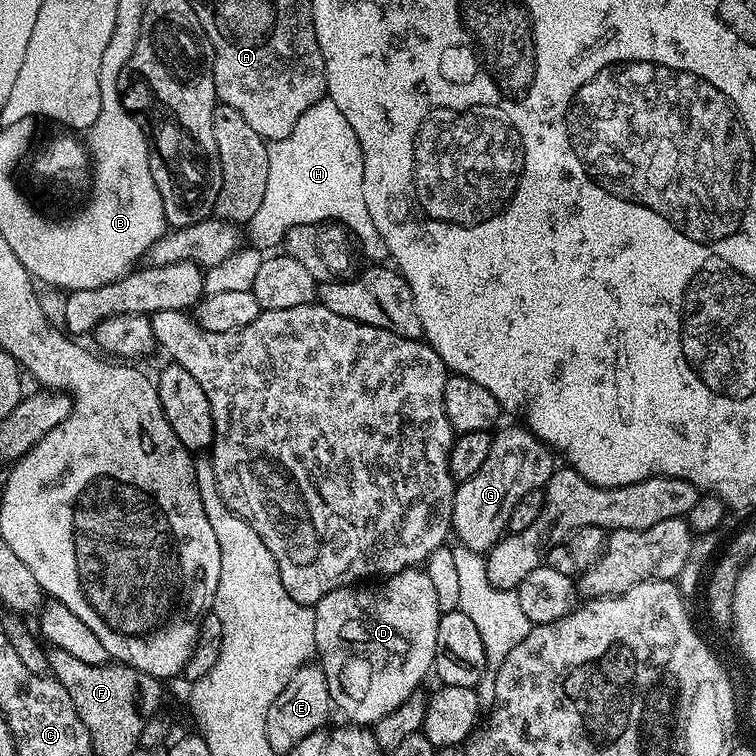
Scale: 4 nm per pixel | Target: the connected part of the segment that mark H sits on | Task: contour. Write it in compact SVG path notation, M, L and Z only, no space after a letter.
M325 98L310 106L286 138L271 141L268 161L270 174L266 174L266 195L254 218L246 225L247 239L249 236L258 247L272 250L275 244L283 241L291 227L339 222L351 232L359 251L372 259L369 261L389 259L386 242L382 242L382 234L378 234L370 210L366 210L366 198L362 198L364 159L354 126L346 122L342 110L338 110L332 100Z

